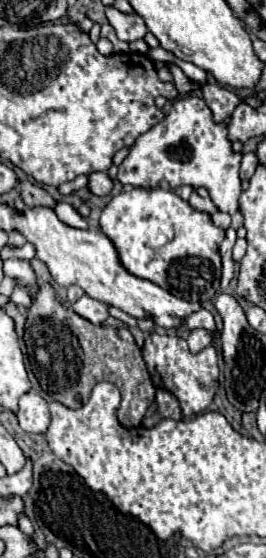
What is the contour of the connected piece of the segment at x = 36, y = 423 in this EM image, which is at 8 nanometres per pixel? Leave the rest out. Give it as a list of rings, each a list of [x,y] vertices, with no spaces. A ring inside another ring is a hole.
[[[33,390],[23,394],[19,398],[17,420],[25,432],[31,432],[31,434],[47,432],[47,426],[51,424],[51,414],[49,414],[47,402]]]

